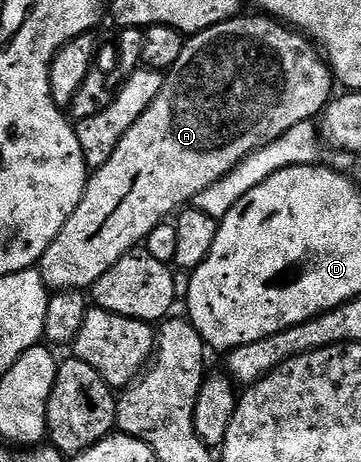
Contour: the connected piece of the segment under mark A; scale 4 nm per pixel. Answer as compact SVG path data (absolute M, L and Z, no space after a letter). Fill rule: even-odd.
M263 18L264 20L240 19L225 20L222 24L215 24L213 28L207 28L205 32L189 35L185 39L182 58L178 58L176 63L178 69L175 73L175 75L177 74L176 80L169 79L165 83L164 88L158 94L158 98L154 98L154 102L146 110L146 114L142 114L142 118L138 118L138 122L134 122L134 126L130 126L130 130L126 130L122 142L118 142L114 154L101 168L95 169L94 175L84 188L84 196L78 202L74 214L69 216L68 221L62 226L58 238L54 238L54 242L46 250L44 257L41 258L38 271L49 289L91 289L92 285L98 282L98 278L102 278L102 274L106 274L106 270L110 270L110 266L114 266L114 262L118 262L123 256L129 255L135 249L132 248L135 244L143 245L147 241L148 235L159 224L165 223L173 214L179 213L185 206L191 205L196 196L202 194L202 190L214 186L214 182L218 182L223 176L234 171L253 152L274 142L279 136L286 134L291 127L319 117L324 109L328 107L334 96L334 91L332 92L334 73L327 59L314 47L313 41L307 35L301 34L299 31L293 30L272 18Z

